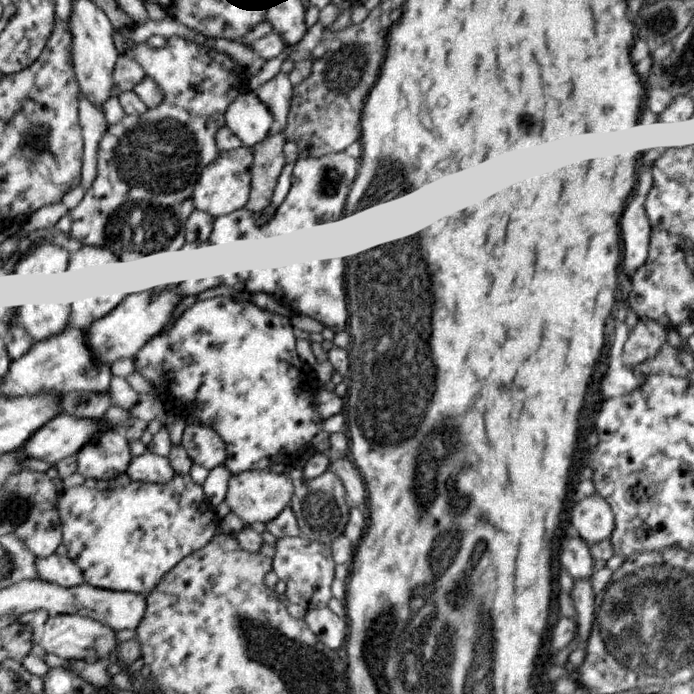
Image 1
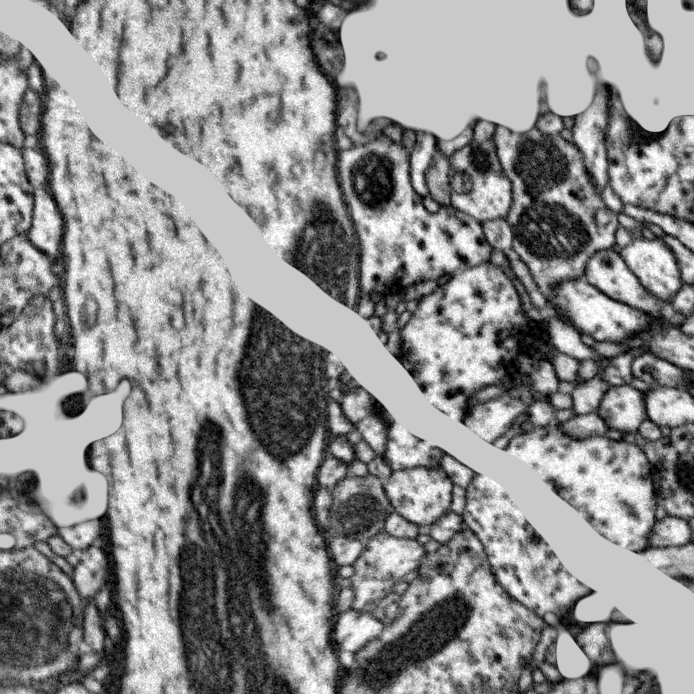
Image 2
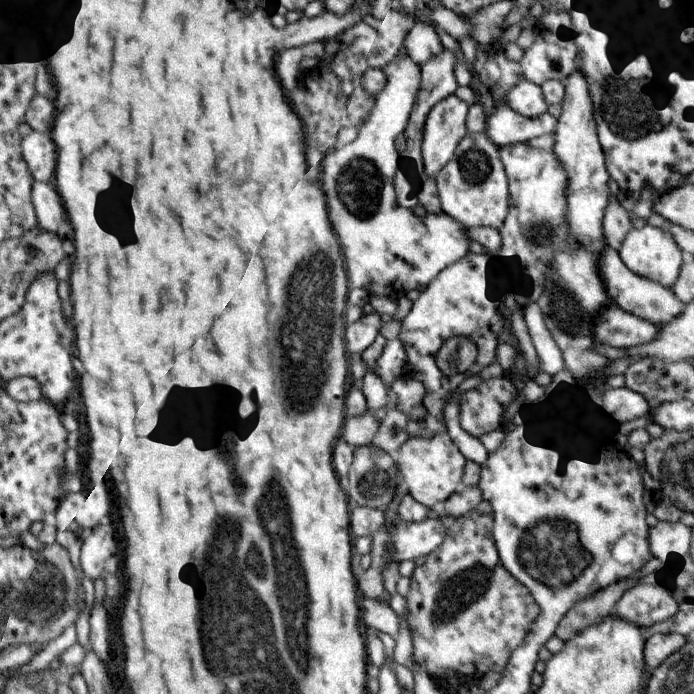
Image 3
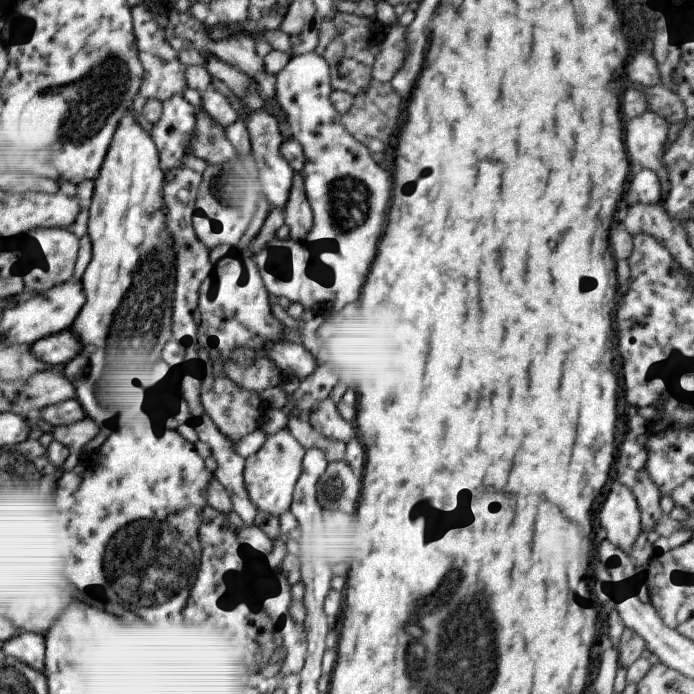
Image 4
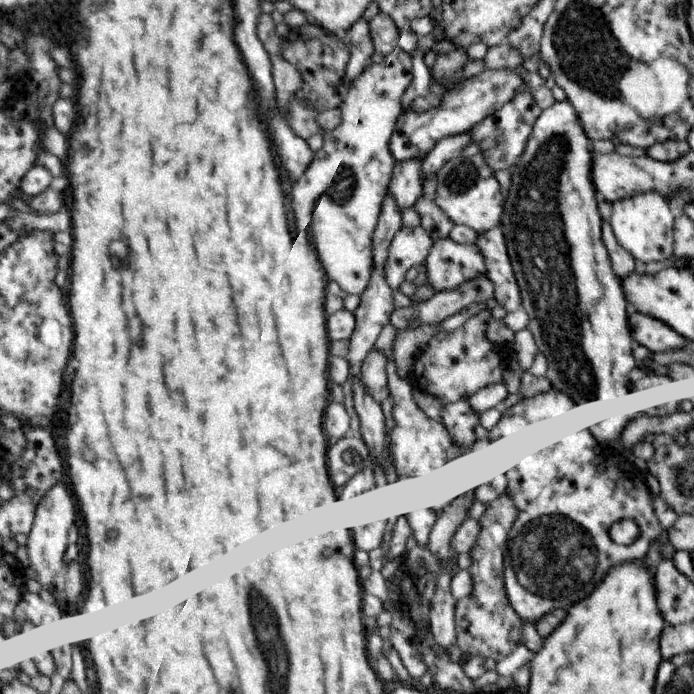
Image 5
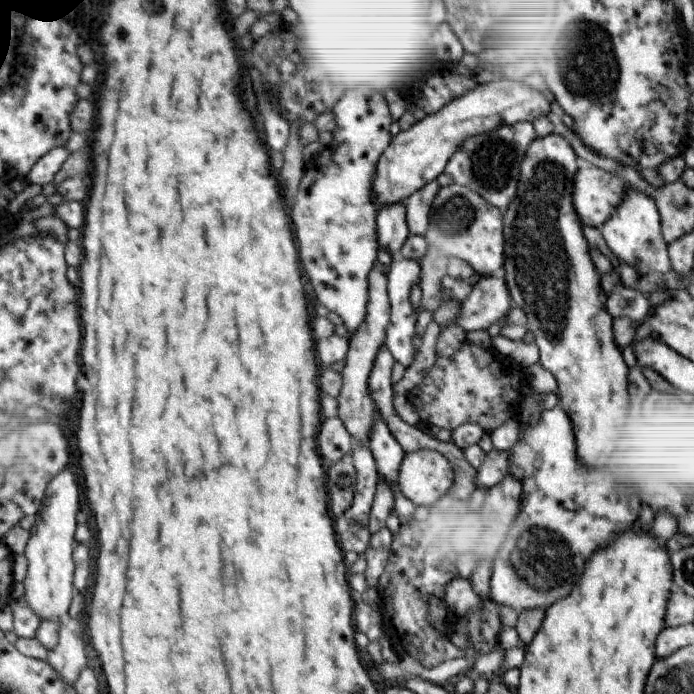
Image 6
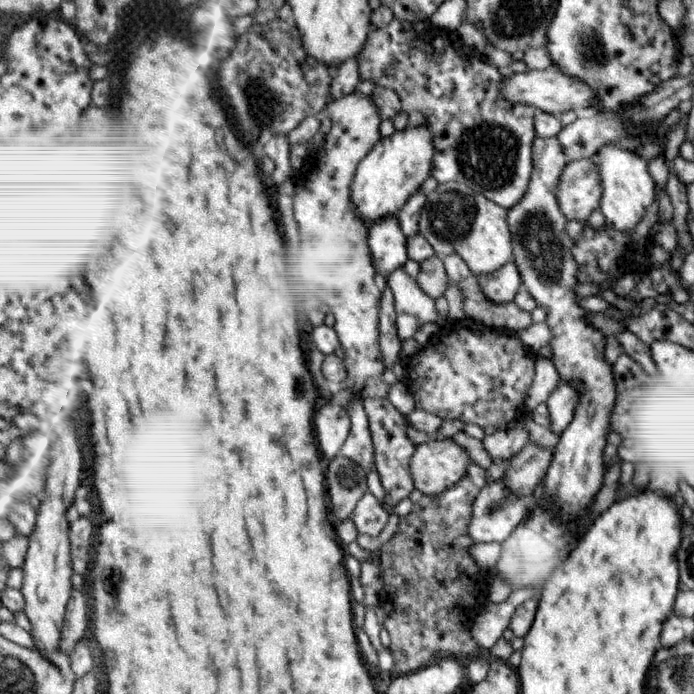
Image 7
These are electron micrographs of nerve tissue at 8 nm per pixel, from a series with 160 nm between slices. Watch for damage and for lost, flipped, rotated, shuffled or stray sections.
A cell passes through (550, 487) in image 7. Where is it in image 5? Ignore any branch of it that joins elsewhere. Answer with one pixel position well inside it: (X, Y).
(576, 308)

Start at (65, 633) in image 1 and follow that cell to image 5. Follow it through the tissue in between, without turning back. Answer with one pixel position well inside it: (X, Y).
(680, 600)

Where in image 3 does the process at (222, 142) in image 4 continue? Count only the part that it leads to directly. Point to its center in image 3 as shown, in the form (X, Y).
(505, 128)

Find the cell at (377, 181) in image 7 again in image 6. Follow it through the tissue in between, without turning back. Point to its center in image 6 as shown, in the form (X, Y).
(417, 156)

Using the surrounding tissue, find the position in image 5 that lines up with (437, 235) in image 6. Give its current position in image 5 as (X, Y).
(437, 210)

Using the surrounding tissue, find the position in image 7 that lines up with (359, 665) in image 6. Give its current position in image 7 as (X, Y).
(362, 658)

